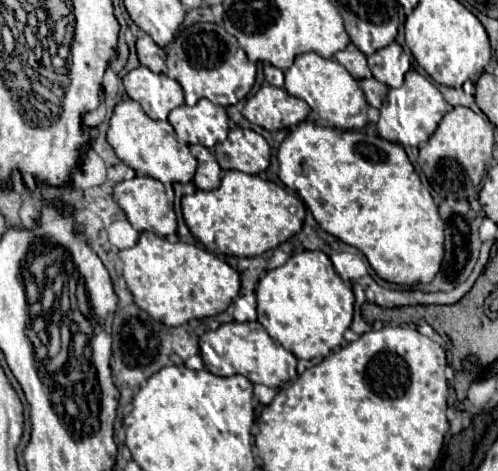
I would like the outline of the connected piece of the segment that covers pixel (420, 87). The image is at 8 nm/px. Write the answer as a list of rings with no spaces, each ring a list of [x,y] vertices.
[[[410,70],[400,88],[388,90],[388,96],[384,98],[382,108],[380,108],[378,134],[388,142],[396,142],[396,144],[402,144],[402,146],[418,146],[418,144],[426,142],[434,134],[434,130],[436,130],[438,122],[442,120],[442,116],[452,108],[442,98],[442,94],[440,94],[440,90],[436,86],[432,86],[418,72]]]

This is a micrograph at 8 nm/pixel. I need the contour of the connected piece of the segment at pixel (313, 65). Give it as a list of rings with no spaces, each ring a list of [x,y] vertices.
[[[314,52],[300,54],[294,60],[292,68],[284,72],[284,76],[286,76],[286,92],[294,98],[308,102],[311,110],[320,116],[322,124],[340,130],[356,130],[368,124],[366,112],[370,106],[364,98],[364,92],[360,90],[358,82],[348,74],[348,70],[340,66],[336,60],[326,60]]]

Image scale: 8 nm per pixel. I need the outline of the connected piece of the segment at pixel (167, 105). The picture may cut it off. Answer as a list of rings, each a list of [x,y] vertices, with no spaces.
[[[146,66],[128,72],[124,76],[124,88],[152,120],[166,120],[170,110],[184,104],[182,86],[166,74],[150,72]]]

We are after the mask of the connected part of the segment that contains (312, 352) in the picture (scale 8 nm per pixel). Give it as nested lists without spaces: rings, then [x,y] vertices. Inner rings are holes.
[[[300,252],[290,256],[290,260],[274,270],[268,270],[266,276],[258,282],[256,288],[258,296],[258,322],[266,328],[266,332],[280,342],[286,350],[294,352],[298,360],[297,372],[302,374],[312,367],[309,360],[312,358],[324,358],[330,354],[332,348],[342,344],[344,332],[352,324],[352,308],[354,308],[354,294],[352,290],[342,282],[342,278],[336,274],[330,258],[324,252]],[[270,318],[298,318],[298,334],[292,336],[290,342],[282,326],[276,326],[276,320]]]

